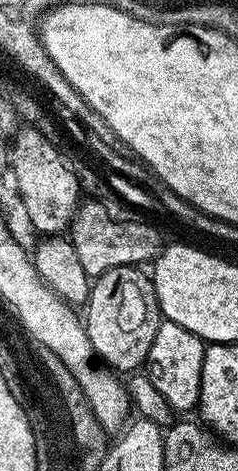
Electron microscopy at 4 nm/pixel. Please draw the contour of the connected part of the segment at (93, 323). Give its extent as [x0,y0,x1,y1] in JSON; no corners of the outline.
[83,264,163,374]

